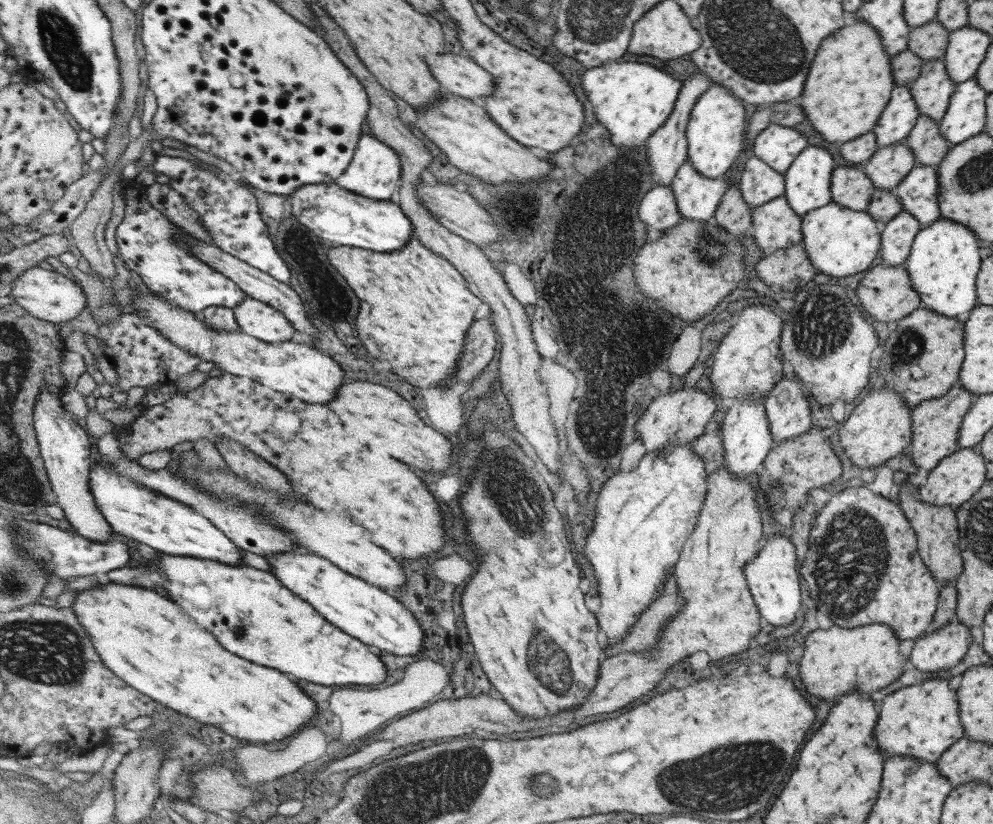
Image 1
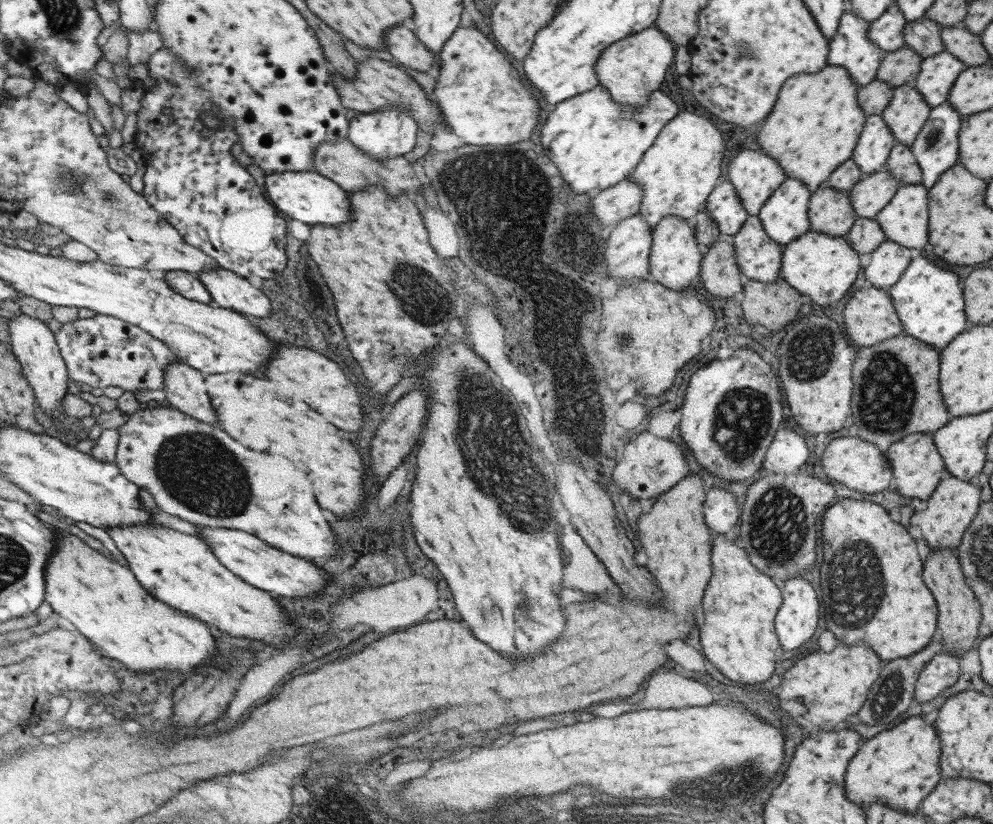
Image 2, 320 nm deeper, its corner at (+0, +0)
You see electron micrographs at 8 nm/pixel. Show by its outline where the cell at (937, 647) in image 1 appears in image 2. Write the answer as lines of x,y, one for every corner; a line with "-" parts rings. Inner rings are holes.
939,653
931,657
919,671
914,684
916,704
929,702
936,696
951,692
959,675
958,656

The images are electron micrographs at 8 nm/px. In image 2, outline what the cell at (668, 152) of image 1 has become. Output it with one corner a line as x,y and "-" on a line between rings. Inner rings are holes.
630,177
607,190
596,193
591,202
594,216
604,225
613,226
640,212
643,187

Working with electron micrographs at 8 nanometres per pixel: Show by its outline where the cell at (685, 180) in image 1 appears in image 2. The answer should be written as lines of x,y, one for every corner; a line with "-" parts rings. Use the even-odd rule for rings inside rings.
666,216
653,232
653,246
650,254
652,280
674,290
685,290
693,285
693,280
701,272
703,255
699,250
699,241
695,237
691,220
681,216

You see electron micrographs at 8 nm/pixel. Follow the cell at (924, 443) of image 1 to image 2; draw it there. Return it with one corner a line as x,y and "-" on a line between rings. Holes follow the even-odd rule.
912,432
891,444
886,450
888,466
895,478
895,489
901,497
927,500
935,490
937,483
946,475
942,458
932,441
933,432

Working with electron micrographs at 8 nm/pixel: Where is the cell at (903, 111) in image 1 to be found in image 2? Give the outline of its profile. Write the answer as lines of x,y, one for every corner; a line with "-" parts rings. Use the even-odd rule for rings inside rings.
880,113
865,117
856,146
851,153
851,161
863,176
883,169
887,155
895,144
893,135
883,122

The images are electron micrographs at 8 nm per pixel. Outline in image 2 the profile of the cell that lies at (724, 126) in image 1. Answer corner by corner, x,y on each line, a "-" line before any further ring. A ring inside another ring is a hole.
681,111
667,124
654,146
643,155
642,163
629,176
643,187
640,213
653,232
666,216
681,216
693,221
700,214
705,198
709,198
721,174
723,152
721,134
703,116

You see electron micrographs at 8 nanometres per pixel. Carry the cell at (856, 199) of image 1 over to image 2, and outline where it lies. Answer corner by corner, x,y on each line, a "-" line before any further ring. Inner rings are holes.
822,184
810,194
807,207
809,229
829,236
844,236
857,218
848,191

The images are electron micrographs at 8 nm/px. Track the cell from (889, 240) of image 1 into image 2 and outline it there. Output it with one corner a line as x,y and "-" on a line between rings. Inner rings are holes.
885,240
869,253
869,264
863,268
863,276
873,288
888,290
899,280
911,256
910,248

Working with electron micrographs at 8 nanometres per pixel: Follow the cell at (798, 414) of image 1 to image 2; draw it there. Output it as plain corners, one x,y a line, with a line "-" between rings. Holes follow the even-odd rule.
781,426
775,431
767,447
761,467
765,473
770,471
790,474
803,466
807,456
809,450
805,446
803,437

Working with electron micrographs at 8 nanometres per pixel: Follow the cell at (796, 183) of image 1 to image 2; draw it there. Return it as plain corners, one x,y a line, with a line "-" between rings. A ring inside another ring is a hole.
786,178
771,193
757,217
773,242
784,246
808,231
810,194
807,187
794,178

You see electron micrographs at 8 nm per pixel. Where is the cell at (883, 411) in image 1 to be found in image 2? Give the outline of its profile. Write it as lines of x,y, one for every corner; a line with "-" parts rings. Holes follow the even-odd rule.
856,436
837,437
827,444
820,458
821,470
833,482
843,484
849,490
863,494
883,492
891,482
892,472
884,453
869,440
861,440

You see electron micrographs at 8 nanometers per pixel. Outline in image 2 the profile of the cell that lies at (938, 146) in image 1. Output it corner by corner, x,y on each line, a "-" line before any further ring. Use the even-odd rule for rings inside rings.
895,143
891,147
883,170
887,170
887,173
898,180
901,186
917,184
921,180
921,169
906,144

